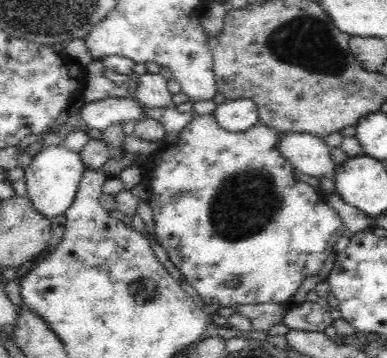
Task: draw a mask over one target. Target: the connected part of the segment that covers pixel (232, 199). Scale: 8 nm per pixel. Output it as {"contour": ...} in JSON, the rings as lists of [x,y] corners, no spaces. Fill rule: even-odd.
{"contour":[[[206,114],[195,115],[178,135],[177,143],[166,145],[163,149],[147,157],[147,161],[141,165],[147,179],[149,179],[149,186],[151,186],[148,202],[153,210],[155,235],[159,244],[167,252],[171,263],[181,271],[187,283],[197,290],[199,297],[210,310],[269,302],[285,304],[291,301],[305,277],[315,277],[323,269],[323,265],[325,265],[328,255],[333,252],[333,247],[339,237],[348,234],[345,223],[341,221],[337,211],[331,209],[327,202],[319,199],[317,189],[303,183],[303,181],[297,181],[294,176],[296,169],[277,150],[277,139],[281,135],[279,130],[274,130],[258,122],[245,131],[231,132],[223,129],[213,114]]]}

